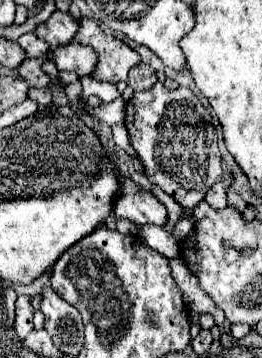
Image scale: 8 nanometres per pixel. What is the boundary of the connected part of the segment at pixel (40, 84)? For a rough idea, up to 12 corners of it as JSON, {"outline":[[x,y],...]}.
{"outline":[[43,58],[23,60],[17,68],[27,86],[47,88]]}

